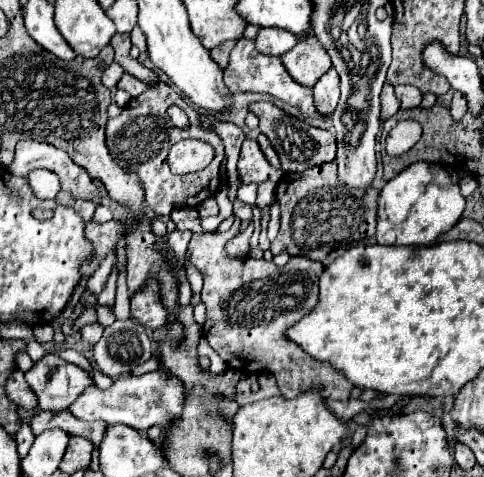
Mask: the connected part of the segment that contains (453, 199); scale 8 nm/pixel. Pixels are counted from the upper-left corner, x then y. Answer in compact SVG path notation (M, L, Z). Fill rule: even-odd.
M416 162L402 170L398 176L394 176L380 192L378 198L378 226L376 226L376 240L384 246L432 246L436 244L438 236L448 232L456 226L456 222L462 218L462 212L466 208L466 198L460 194L460 186L450 180L450 174L440 168L438 164L430 162Z

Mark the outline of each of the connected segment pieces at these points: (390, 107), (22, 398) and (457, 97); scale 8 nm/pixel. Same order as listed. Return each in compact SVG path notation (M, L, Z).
M390 84L384 86L382 90L382 120L388 120L390 116L394 116L398 112L398 100L394 96L394 88Z
M18 370L16 374L12 374L12 380L8 380L8 398L16 404L20 404L26 410L34 410L36 408L36 394L32 392L32 388L28 386L24 374Z
M454 92L454 100L452 100L452 106L450 106L450 114L456 122L462 120L462 116L466 114L466 98L462 96L462 92Z

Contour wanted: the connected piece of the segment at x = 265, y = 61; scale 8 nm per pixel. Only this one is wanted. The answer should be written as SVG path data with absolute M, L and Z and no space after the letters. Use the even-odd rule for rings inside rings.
M238 40L238 44L234 46L232 54L230 54L230 64L228 68L224 70L224 82L228 86L228 90L232 94L236 92L264 92L264 94L270 94L282 102L288 102L292 106L298 106L302 110L304 116L310 116L310 118L322 118L316 108L314 108L314 100L312 100L312 88L304 88L300 84L296 84L280 58L276 56L264 56L260 52L256 52L254 48L254 42L252 40Z

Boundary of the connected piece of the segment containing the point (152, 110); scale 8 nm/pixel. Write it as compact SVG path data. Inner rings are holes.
M158 82L154 88L150 88L150 92L144 92L140 96L132 98L120 116L110 118L108 126L106 126L106 146L118 166L140 176L144 190L146 190L146 204L148 204L148 208L152 208L160 216L168 216L174 208L196 208L200 202L188 202L188 198L202 194L206 188L208 188L208 198L210 198L216 194L216 190L220 186L220 162L224 160L222 140L214 132L200 128L198 112L190 104L186 104L184 98L168 84ZM168 106L180 106L186 112L186 116L188 116L186 130L180 130L172 124L170 116L166 114ZM190 118L192 118L192 122L190 122ZM184 138L204 140L204 142L212 144L212 148L216 150L214 160L202 172L182 174L182 176L170 172L168 160L166 160L168 150L178 140L184 140Z

